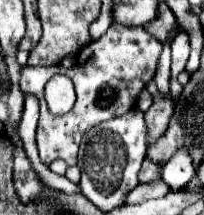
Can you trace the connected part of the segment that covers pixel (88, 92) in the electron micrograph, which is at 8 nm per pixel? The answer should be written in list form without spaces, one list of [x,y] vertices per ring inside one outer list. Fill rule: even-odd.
[[[114,23],[100,39],[82,47],[82,51],[76,55],[76,65],[70,69],[64,69],[62,65],[54,65],[54,67],[26,65],[26,67],[22,67],[20,87],[24,93],[34,95],[39,101],[40,115],[36,143],[38,143],[38,153],[40,153],[42,163],[50,165],[56,159],[64,159],[68,165],[77,165],[82,135],[96,123],[108,121],[108,119],[124,113],[124,109],[130,109],[136,105],[138,93],[144,89],[144,85],[156,73],[160,53],[162,53],[162,43],[158,43],[158,39],[154,39],[144,27],[128,29],[128,27]],[[54,73],[68,75],[76,87],[78,99],[66,115],[52,115],[44,107],[44,83]],[[36,75],[38,75],[38,85],[34,83],[36,79],[32,79]]]

